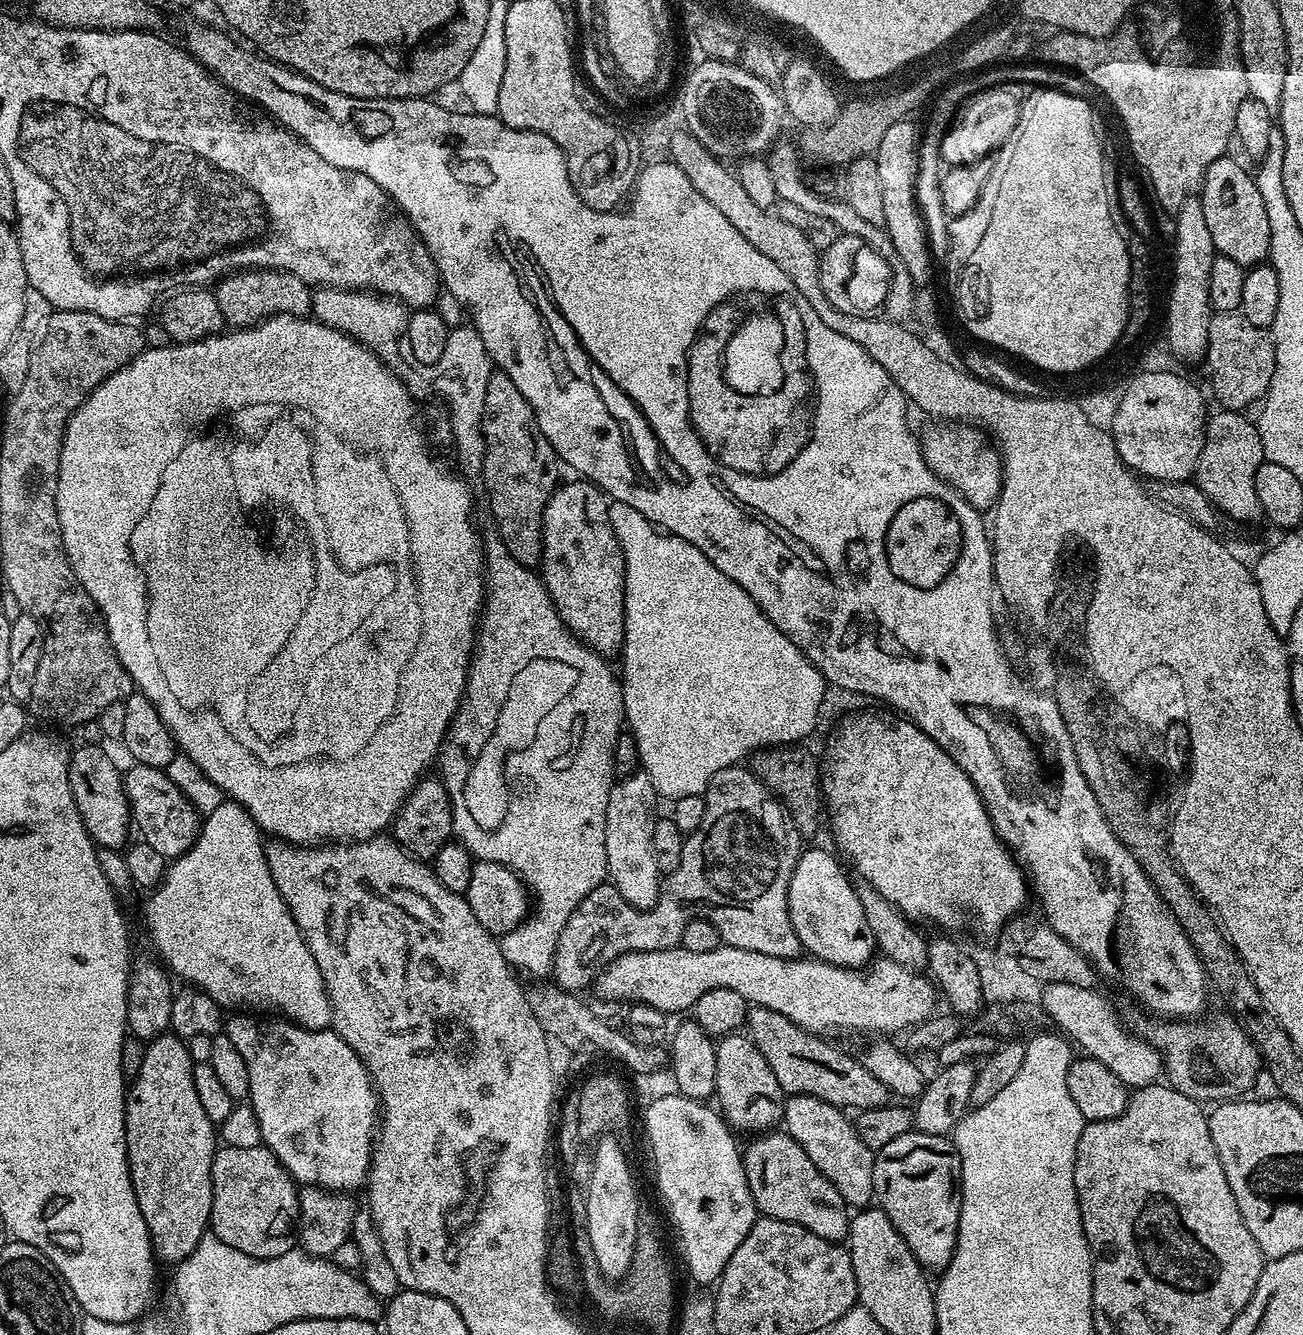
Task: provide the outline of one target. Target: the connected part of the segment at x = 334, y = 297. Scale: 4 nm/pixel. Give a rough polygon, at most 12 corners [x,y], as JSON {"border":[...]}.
{"border":[[320,286],[311,315],[393,370],[414,361],[399,299]]}

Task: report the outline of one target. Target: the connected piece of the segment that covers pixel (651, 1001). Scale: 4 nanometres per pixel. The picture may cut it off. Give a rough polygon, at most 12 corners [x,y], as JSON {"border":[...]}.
{"border":[[729,944],[627,952],[594,980],[663,1014],[715,988],[799,1028],[892,1034],[938,992],[887,958],[869,970]]}

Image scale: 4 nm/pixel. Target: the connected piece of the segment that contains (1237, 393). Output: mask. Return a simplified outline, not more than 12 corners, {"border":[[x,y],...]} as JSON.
{"border":[[1213,311],[1206,365],[1221,409],[1268,394],[1271,331]]}

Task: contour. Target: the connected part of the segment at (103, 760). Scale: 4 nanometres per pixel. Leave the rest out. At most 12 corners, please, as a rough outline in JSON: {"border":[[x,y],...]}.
{"border":[[95,744],[69,755],[92,843],[120,850],[133,823],[121,769]]}

